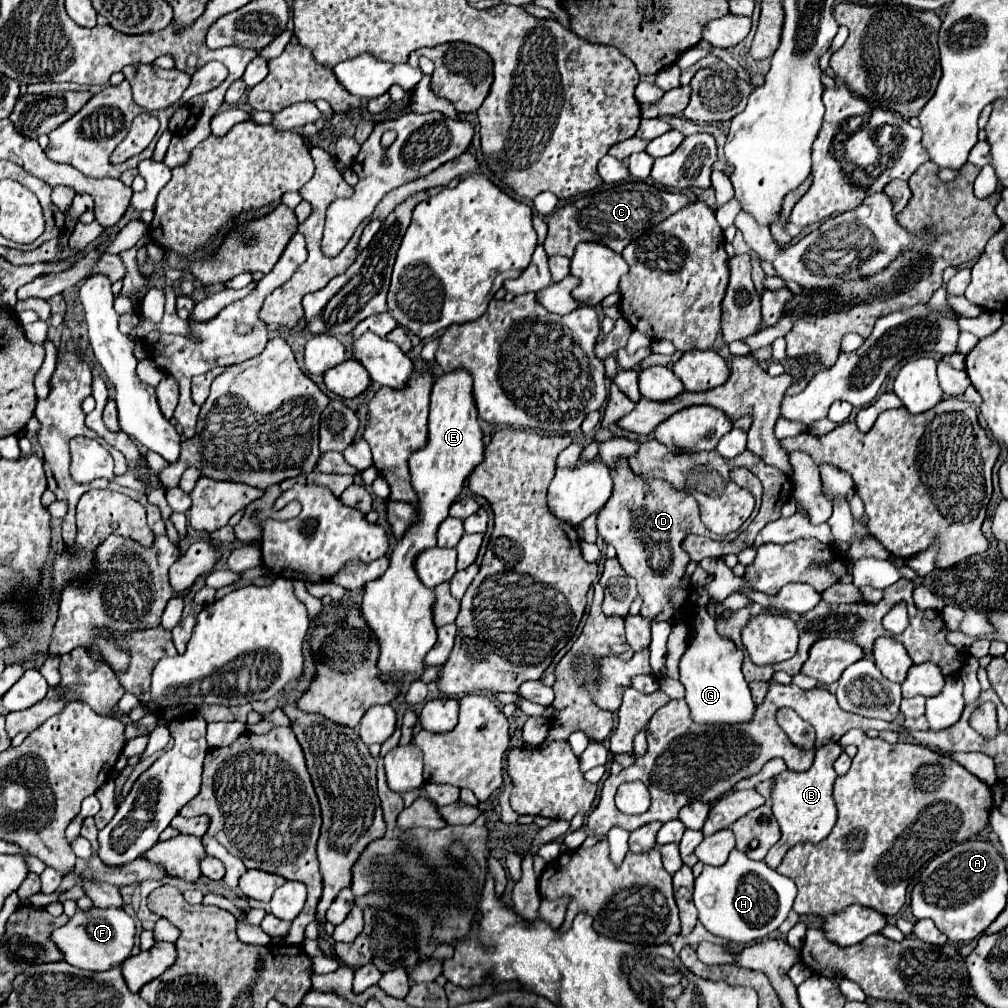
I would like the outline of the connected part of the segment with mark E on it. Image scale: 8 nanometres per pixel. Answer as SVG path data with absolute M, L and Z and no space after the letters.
M463 369L447 373L435 381L431 391L427 445L409 457L411 485L417 493L417 519L391 549L389 569L385 575L373 579L365 587L361 609L367 625L381 641L381 655L377 665L383 673L421 671L425 667L423 657L437 639L437 627L433 623L435 593L421 583L413 565L421 551L437 545L437 529L447 519L451 503L461 493L463 483L471 471L483 461L485 445L471 389L473 379Z

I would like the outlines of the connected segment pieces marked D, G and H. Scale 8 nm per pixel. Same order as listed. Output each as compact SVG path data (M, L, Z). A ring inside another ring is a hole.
M619 457L609 471L613 477L613 495L597 515L597 531L617 549L621 567L637 581L637 591L643 597L641 615L675 623L679 611L673 609L667 593L683 579L691 561L681 547L683 539L691 533L710 536L711 531L699 519L697 501L685 491L675 489L663 479L631 473L629 461L623 457Z
M695 607L691 623L691 641L679 661L679 681L685 687L685 701L695 723L743 723L753 717L755 703L749 685L741 673L743 651L727 637L719 637L715 619L705 607Z
M733 849L725 865L703 867L695 879L693 903L699 911L699 921L711 935L727 939L733 945L749 945L767 937L787 919L795 895L797 887L793 879L779 875L765 861L753 861Z

